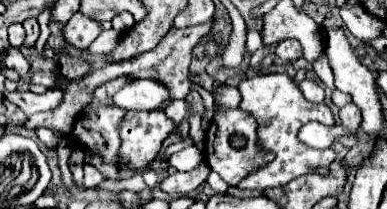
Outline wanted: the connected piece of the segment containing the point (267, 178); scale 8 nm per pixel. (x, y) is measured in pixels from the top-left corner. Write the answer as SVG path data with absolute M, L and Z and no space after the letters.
M270 73L270 75L256 75L252 79L244 79L238 85L240 93L242 93L242 103L240 109L248 111L250 115L256 117L256 121L260 123L260 143L264 143L264 147L268 147L268 151L272 151L276 155L276 159L264 169L258 171L256 175L248 175L248 179L244 179L242 183L238 183L238 189L272 189L272 187L282 187L286 183L290 183L292 179L310 173L310 169L316 165L324 165L328 167L334 159L336 153L332 149L322 151L322 149L312 149L308 145L304 145L298 139L298 131L302 125L306 125L308 121L318 121L324 125L334 125L334 117L332 111L326 103L310 103L298 83L288 77L286 73Z

